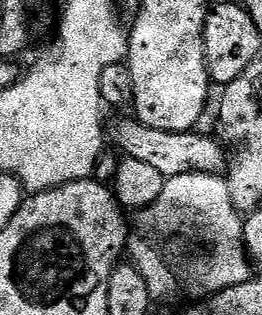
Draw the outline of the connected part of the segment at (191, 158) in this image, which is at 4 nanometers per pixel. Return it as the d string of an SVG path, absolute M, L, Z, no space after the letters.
M134 117L119 119L110 124L109 139L123 150L122 154L133 161L148 163L157 169L168 181L177 181L182 175L196 171L206 175L220 174L229 162L228 152L218 138L210 139L207 135L199 135L195 131L166 131L165 129L149 129L141 120Z

